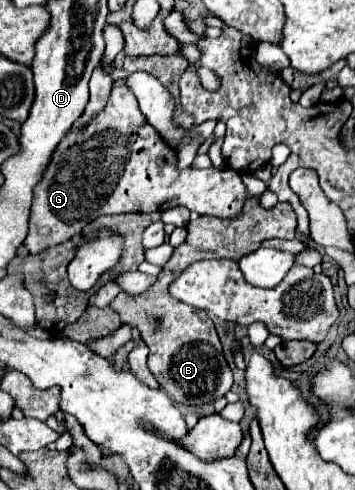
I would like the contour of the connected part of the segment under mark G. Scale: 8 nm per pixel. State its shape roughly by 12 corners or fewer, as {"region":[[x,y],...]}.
{"region":[[114,81],[108,105],[54,149],[24,245],[100,215],[184,205],[232,219],[230,169],[176,153]]}

